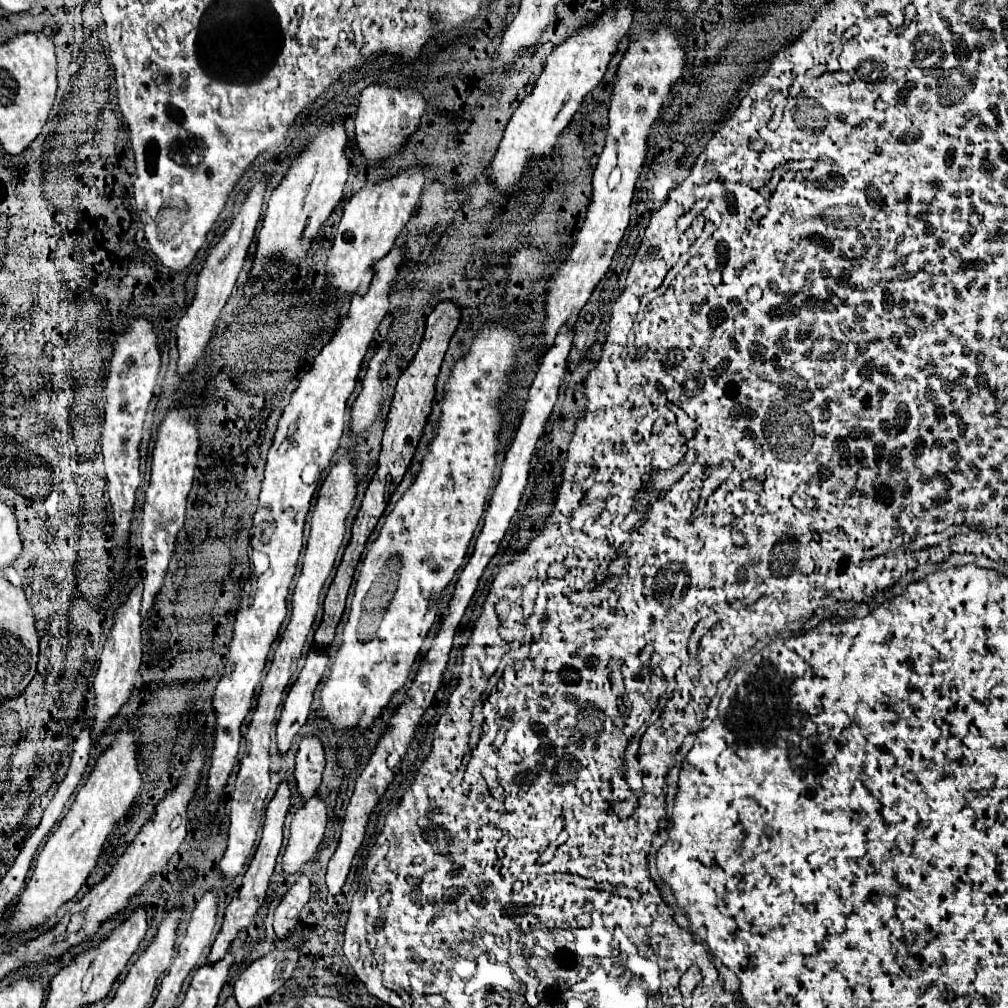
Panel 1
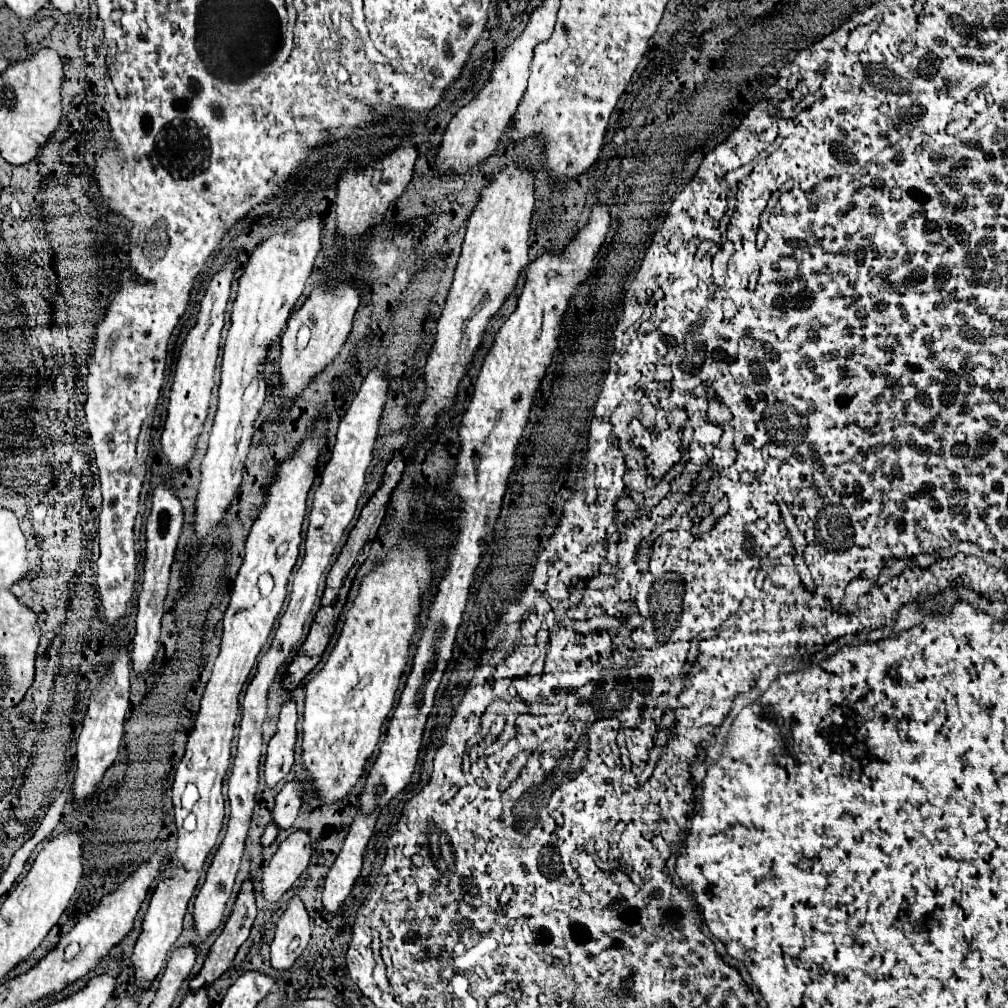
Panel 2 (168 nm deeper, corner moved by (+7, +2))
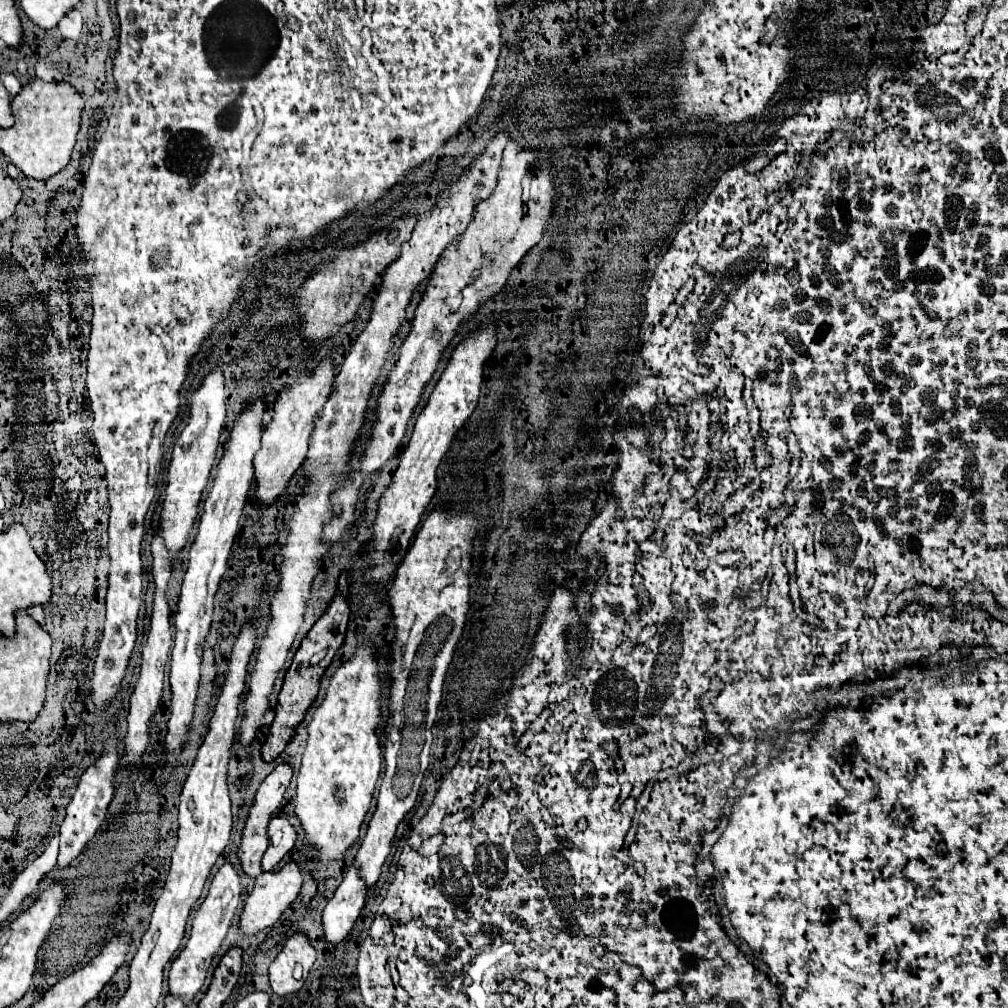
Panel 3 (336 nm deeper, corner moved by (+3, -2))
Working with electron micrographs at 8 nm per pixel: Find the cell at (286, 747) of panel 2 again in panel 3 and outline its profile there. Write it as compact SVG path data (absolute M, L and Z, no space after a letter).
M280 764L276 766L276 770L260 784L258 792L256 792L256 798L254 798L254 804L252 808L248 810L248 816L246 816L246 826L244 826L244 832L242 832L242 840L240 840L240 846L238 846L238 858L240 858L240 864L242 864L242 870L246 876L250 878L256 878L262 868L260 868L260 860L262 860L262 854L266 852L268 848L268 836L266 836L266 830L268 830L268 822L272 818L272 814L280 808L280 802L284 798L284 792L290 784L290 778L292 778L292 768L288 764Z

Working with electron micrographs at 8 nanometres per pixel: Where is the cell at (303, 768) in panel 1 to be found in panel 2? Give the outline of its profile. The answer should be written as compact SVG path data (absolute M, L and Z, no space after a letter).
M294 778L294 780L288 780L288 782L284 784L284 788L278 792L272 818L274 818L274 822L276 822L282 830L284 830L284 828L292 828L292 824L294 824L298 812L300 812L300 806L302 806L304 786L306 786L304 780Z

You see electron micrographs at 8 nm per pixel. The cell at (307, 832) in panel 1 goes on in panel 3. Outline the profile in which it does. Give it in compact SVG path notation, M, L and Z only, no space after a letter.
M296 862L286 864L280 872L262 872L256 878L256 886L254 886L252 894L248 896L248 900L244 904L244 910L242 910L242 916L240 916L240 924L238 924L238 932L242 936L254 936L254 934L262 932L264 928L274 926L280 920L282 912L298 896L300 886L302 886L302 872L300 872L300 868L298 868Z

